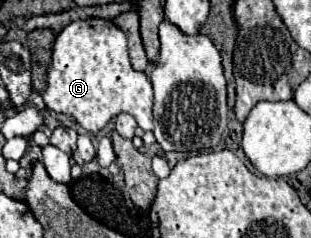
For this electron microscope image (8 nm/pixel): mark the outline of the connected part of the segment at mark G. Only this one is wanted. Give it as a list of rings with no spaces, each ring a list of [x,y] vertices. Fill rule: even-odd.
[[[93,17],[91,21],[73,21],[63,27],[63,31],[57,35],[55,45],[53,45],[53,61],[47,71],[47,89],[43,93],[43,101],[49,111],[63,113],[75,117],[75,121],[87,129],[89,133],[99,133],[113,117],[119,113],[129,113],[135,117],[137,125],[143,131],[153,131],[153,87],[151,81],[143,71],[135,71],[129,61],[127,53],[127,37],[117,25],[109,19],[99,19]]]

